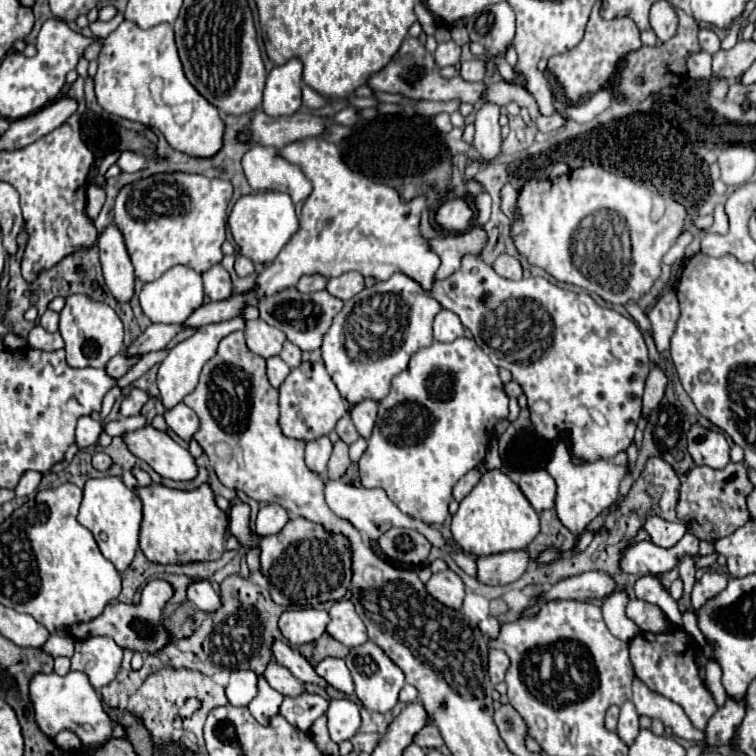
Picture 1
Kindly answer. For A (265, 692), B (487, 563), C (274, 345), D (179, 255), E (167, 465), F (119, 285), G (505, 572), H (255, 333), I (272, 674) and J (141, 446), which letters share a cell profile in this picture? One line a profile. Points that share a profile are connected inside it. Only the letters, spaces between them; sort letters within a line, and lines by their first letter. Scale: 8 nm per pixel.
A
B G
C H
D
E J
F
I

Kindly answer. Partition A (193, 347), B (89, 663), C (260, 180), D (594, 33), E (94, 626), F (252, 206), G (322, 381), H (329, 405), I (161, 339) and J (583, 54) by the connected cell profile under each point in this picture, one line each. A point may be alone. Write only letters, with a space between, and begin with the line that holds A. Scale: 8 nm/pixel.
A
B
C
D J
E
F
G H
I

